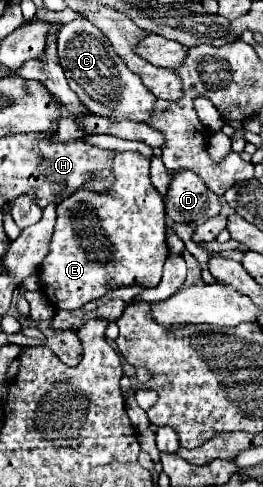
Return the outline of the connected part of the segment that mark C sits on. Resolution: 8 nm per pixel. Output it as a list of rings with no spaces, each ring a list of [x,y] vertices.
[[[75,18],[59,28],[57,34],[59,60],[69,80],[71,90],[79,96],[83,106],[99,116],[109,116],[113,120],[135,120],[145,122],[151,116],[155,96],[143,86],[141,78],[125,68],[123,60],[113,52],[109,40],[85,18]]]

